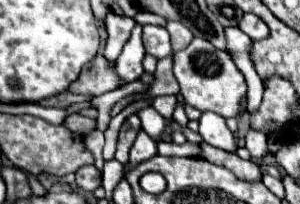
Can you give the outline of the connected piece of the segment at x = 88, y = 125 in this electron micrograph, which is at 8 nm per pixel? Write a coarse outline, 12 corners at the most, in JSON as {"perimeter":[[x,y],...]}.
{"perimeter":[[70,115],[66,127],[84,135],[94,131],[96,119]]}

